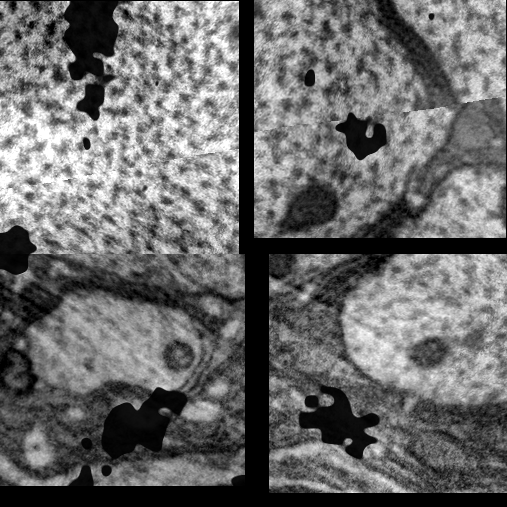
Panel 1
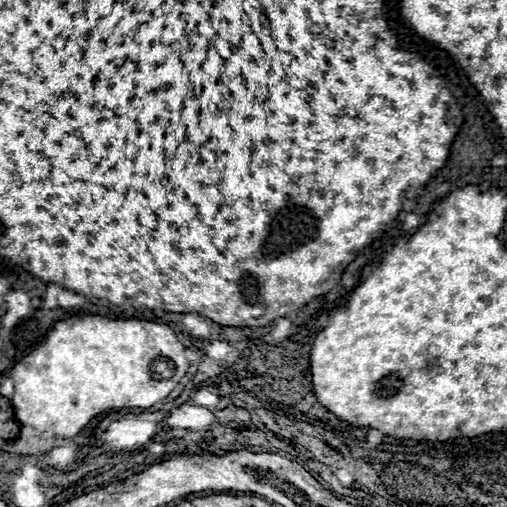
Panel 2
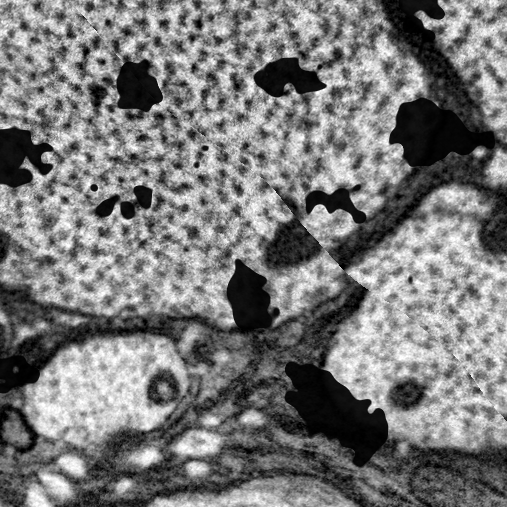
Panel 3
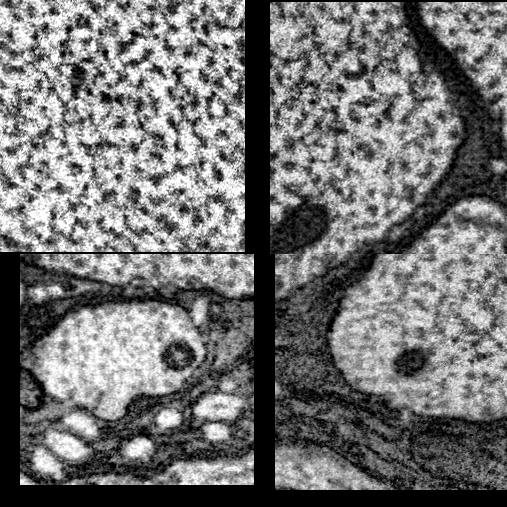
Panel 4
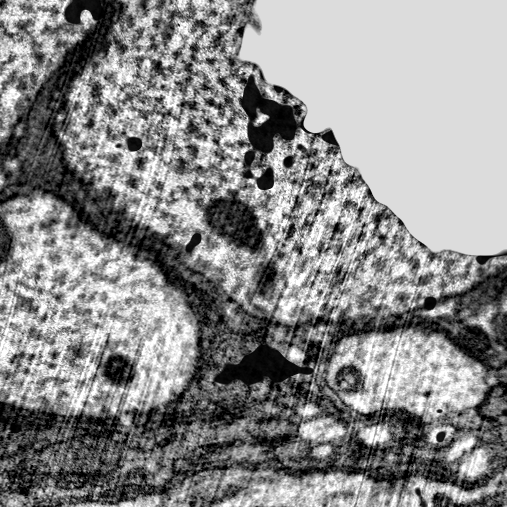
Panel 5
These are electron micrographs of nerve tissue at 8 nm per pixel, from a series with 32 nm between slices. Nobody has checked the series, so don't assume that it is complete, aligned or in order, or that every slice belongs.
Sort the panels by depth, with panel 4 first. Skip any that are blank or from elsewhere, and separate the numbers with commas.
4, 3, 5, 2, 1

